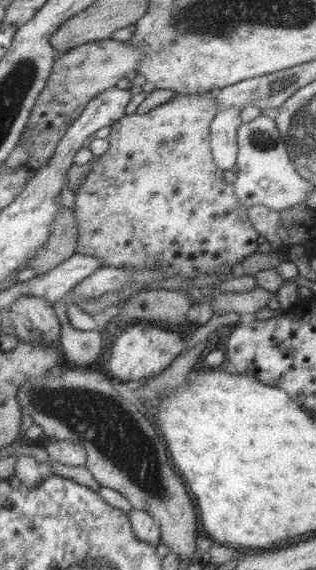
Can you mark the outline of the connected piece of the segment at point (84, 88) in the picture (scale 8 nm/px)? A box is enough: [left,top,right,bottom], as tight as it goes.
[20,39,142,170]

